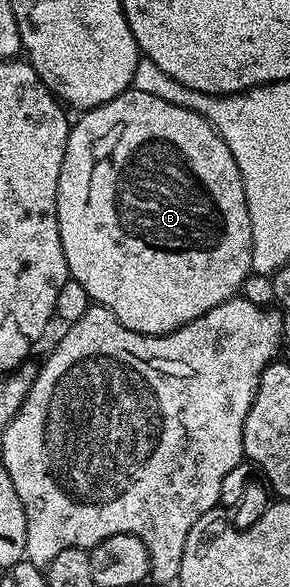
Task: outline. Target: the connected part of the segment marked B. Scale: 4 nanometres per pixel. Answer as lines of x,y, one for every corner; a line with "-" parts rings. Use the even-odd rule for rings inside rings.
131,87
122,95
110,99
104,105
99,105
93,109
81,112
77,117
80,118
78,118
77,121
75,118
74,124
68,130
66,155
62,159
62,171
58,175
56,214
58,215
58,231
62,239
62,251
66,255
66,263
68,264
68,276
71,280
82,283
89,302
109,309
113,315
120,320
122,327
126,327
130,331
138,331
142,335
150,335
151,337
161,337
167,333
173,333
178,327
182,327
202,315
206,315
206,311
218,307
218,303
226,303
231,297
237,296
237,294
243,290
240,288
243,287
244,280
250,277
252,273
252,228
250,227
250,211
246,207
246,191
242,187
242,175
238,171
238,163
234,163
234,155
230,155
230,147
226,147
226,143
218,135
216,128
213,127
202,114
196,112
194,109
187,109
186,107
175,105
174,103
166,103
166,99
158,99
158,95
146,95
143,91
138,91

